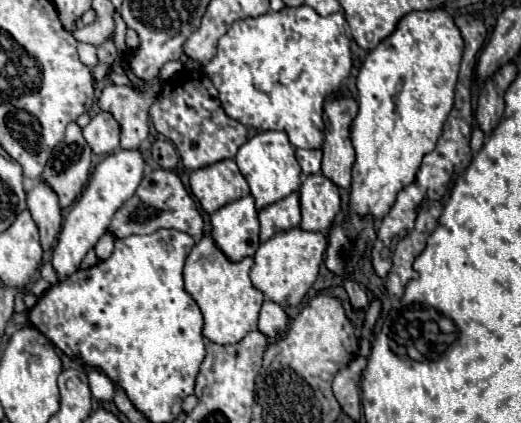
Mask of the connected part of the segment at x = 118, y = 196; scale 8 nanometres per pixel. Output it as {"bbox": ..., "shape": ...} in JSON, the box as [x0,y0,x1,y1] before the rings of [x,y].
{"bbox":[51,148,145,282],"shape":[[[119,148],[119,152],[113,152],[109,156],[105,156],[93,170],[89,184],[85,186],[81,198],[73,204],[69,216],[63,222],[57,246],[53,246],[53,256],[51,256],[51,264],[59,276],[59,282],[67,280],[73,272],[79,270],[81,260],[85,258],[85,254],[89,250],[95,248],[97,240],[107,232],[109,220],[115,214],[115,210],[129,198],[133,196],[135,188],[139,186],[141,178],[143,178],[143,170],[145,170],[145,156],[141,148],[135,150],[123,150]]]}

